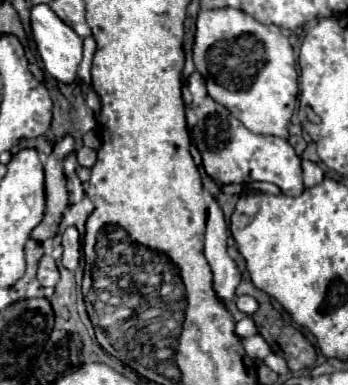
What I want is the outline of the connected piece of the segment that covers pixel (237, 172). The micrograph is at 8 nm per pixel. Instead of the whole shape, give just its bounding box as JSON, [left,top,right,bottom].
[188,72,304,196]

